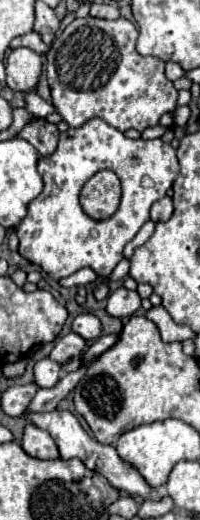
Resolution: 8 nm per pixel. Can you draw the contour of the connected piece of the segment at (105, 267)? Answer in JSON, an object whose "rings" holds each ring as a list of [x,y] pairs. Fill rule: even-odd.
{"rings":[[[90,119],[78,129],[68,129],[64,133],[60,133],[60,143],[58,143],[54,155],[40,157],[38,173],[44,179],[44,191],[40,197],[36,197],[30,203],[28,215],[16,227],[16,233],[20,239],[18,253],[22,257],[26,257],[30,263],[40,265],[56,281],[62,277],[68,277],[84,267],[90,267],[98,277],[108,277],[114,271],[114,267],[124,259],[124,255],[122,255],[124,245],[128,241],[132,241],[134,235],[140,231],[140,227],[150,219],[152,203],[162,199],[166,195],[166,191],[174,185],[178,171],[180,171],[180,165],[176,159],[176,151],[172,149],[170,143],[164,143],[162,139],[152,139],[152,141],[128,139],[124,133],[106,125],[102,119]],[[102,169],[110,169],[118,175],[118,179],[122,183],[122,197],[120,197],[120,207],[112,217],[108,217],[104,221],[96,221],[82,211],[80,189],[94,173],[98,173]]]}

